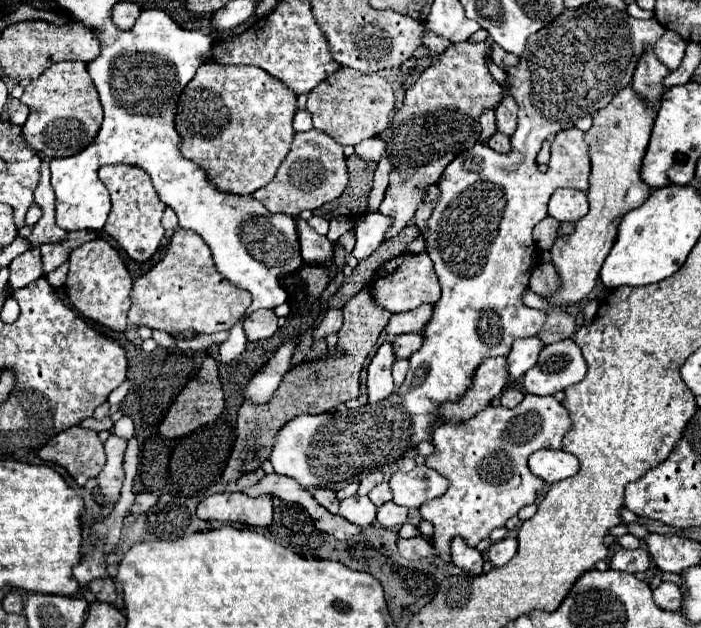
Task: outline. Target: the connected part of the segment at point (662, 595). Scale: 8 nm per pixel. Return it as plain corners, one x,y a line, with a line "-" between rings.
662,581
654,589
654,601
656,601
656,605
660,605
666,611
678,611
682,605
682,591
678,585

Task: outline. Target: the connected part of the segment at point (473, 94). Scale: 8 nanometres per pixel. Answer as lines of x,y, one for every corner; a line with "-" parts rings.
488,41
452,43
426,71
422,71
418,81
406,91
404,105
392,125
380,133
380,139
388,145
390,161
394,163
390,185
380,205
380,213
394,219
386,239
398,235
410,223
424,195
424,185
436,183
458,153
480,141
480,115
486,109
496,109
504,97
504,87
494,81
486,65
490,53
492,47

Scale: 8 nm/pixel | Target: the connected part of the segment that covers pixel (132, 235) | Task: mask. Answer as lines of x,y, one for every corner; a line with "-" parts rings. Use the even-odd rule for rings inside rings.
124,163
104,165
104,167
100,167
98,175
112,197
112,209
110,209
108,221
104,225
104,231
118,241
118,245
128,253
128,257
132,257
138,263
148,261
156,253
156,249
164,237
164,227
162,227
160,219
166,209
166,205
160,201
156,189
152,185
150,175
146,171
142,171
140,167
132,167
132,165
124,165

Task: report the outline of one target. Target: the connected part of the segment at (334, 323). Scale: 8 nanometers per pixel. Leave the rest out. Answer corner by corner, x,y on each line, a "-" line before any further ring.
328,309
324,321
314,331
314,339
324,339
328,333
338,331
342,327
342,309

